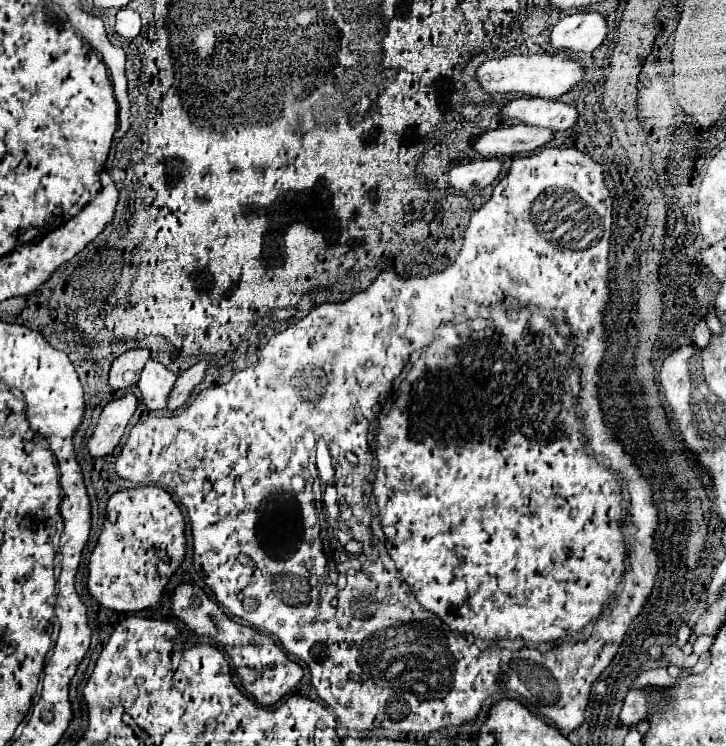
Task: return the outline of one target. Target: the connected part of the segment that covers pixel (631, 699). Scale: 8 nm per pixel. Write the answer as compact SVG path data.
M630 689L620 711L620 725L634 727L640 719L646 719L648 713L648 691L646 689Z

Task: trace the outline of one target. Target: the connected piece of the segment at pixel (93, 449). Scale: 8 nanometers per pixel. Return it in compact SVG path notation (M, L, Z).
M126 393L122 397L114 397L106 403L98 417L96 431L88 439L88 453L92 457L104 457L110 455L112 449L118 445L120 437L126 431L126 425L136 411L138 399L132 393Z

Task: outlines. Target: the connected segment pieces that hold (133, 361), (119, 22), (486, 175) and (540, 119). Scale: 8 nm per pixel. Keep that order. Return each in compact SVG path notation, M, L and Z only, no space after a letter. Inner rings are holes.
M130 349L116 357L110 365L110 387L114 391L134 387L148 357L150 357L148 349Z
M128 7L116 13L116 33L124 39L134 39L140 33L140 15Z
M498 159L470 161L450 171L450 185L456 191L482 191L498 177L500 169L502 169L502 163Z
M518 97L502 105L500 109L502 121L520 121L534 127L546 127L552 131L570 129L576 123L578 111L572 105L552 101L552 99L536 99L536 97Z

